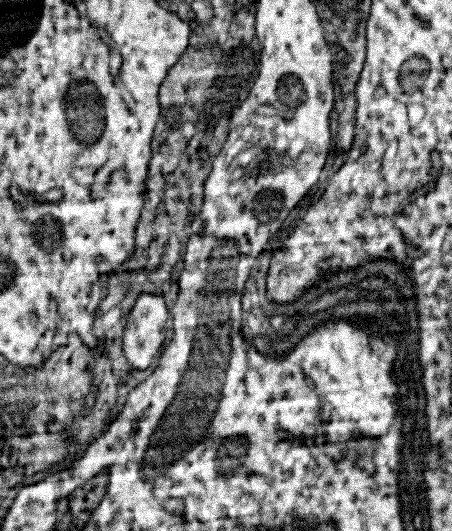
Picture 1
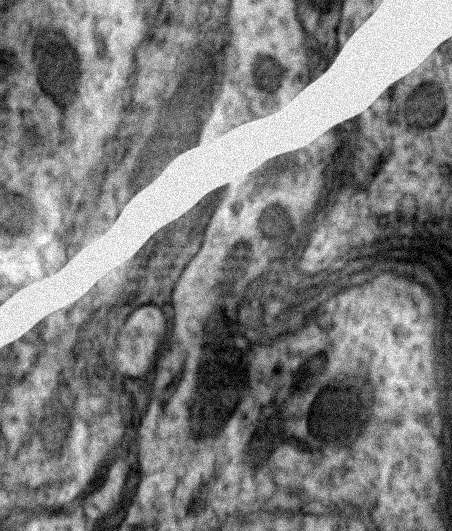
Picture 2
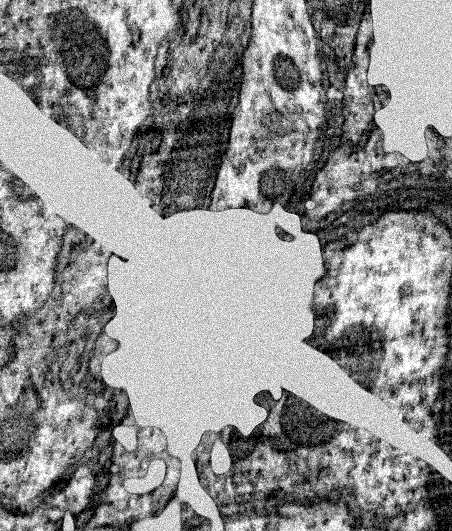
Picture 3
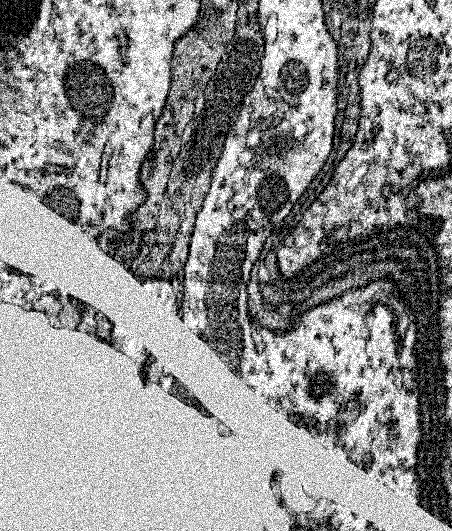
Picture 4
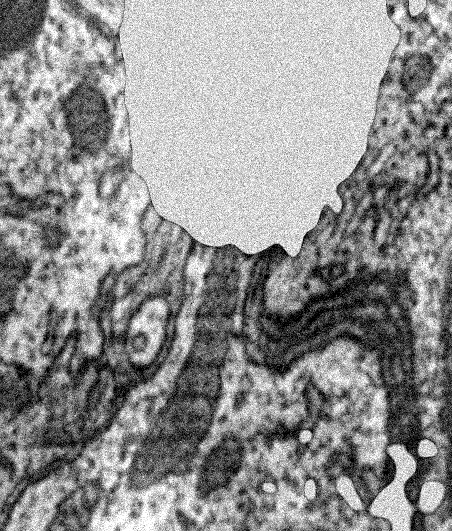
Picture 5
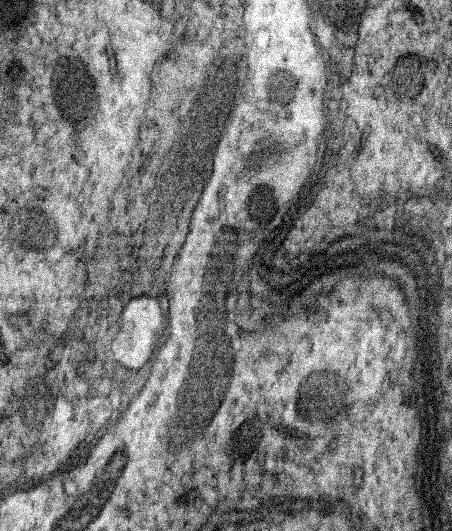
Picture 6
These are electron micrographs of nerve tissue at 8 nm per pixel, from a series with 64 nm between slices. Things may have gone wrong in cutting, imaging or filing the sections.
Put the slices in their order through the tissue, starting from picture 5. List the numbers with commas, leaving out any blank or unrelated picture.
5, 1, 4, 6, 2, 3

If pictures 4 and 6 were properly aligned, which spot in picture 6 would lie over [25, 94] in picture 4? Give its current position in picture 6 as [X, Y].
[19, 102]

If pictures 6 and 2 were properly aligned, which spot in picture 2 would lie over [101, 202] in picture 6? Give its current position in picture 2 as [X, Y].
[88, 186]

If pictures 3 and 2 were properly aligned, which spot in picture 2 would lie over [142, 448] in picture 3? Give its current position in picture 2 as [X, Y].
[163, 449]

